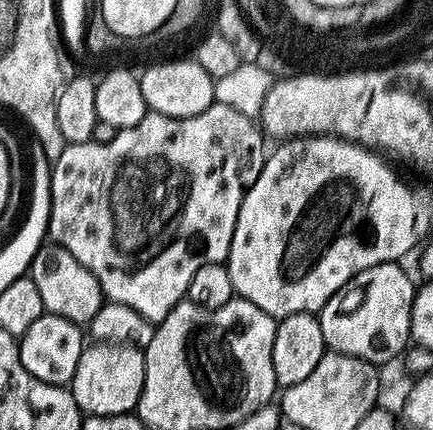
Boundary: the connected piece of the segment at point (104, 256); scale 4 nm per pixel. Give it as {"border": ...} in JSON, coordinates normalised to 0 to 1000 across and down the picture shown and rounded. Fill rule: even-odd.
{"border":[[[494,237],[473,263],[455,263],[455,272],[402,277],[388,267],[342,263],[316,281],[316,291],[289,295],[263,307],[259,323],[240,333],[157,333],[152,347],[122,374],[118,388],[118,502],[111,509],[109,544],[115,563],[159,579],[215,644],[233,663],[240,688],[254,702],[298,709],[298,719],[316,719],[326,737],[365,756],[374,742],[402,719],[411,705],[425,702],[446,640],[476,612],[522,614],[529,570],[538,560],[538,533],[547,523],[547,495],[557,486],[557,467],[566,449],[594,421],[607,391],[612,349],[607,351],[610,307],[589,277],[566,272],[566,263],[547,263],[547,253],[529,253],[529,244]]]}

